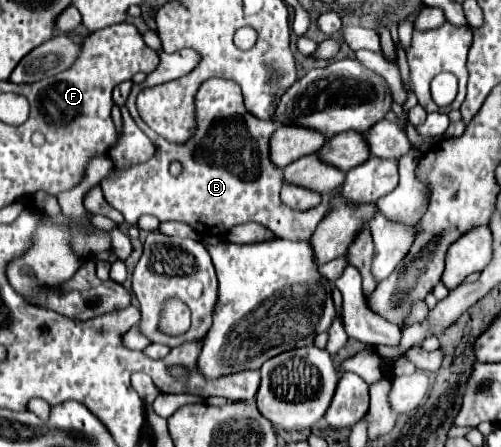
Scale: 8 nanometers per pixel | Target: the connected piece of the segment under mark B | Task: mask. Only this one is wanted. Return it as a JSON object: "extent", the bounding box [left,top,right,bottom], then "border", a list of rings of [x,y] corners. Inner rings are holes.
{"extent":[101,49,327,239],"border":[[[181,49],[177,53],[161,53],[159,67],[147,75],[141,85],[133,85],[127,99],[127,109],[139,129],[153,141],[155,155],[139,165],[113,167],[101,181],[103,195],[111,207],[123,213],[129,225],[135,225],[141,215],[155,215],[159,221],[183,221],[189,223],[201,237],[225,237],[225,233],[239,223],[259,223],[273,235],[287,239],[311,237],[317,223],[327,213],[327,203],[321,203],[307,211],[295,211],[283,207],[279,189],[283,183],[283,169],[269,157],[269,141],[275,133],[271,121],[261,121],[243,105],[241,89],[229,79],[209,79],[195,95],[197,125],[191,139],[185,143],[171,143],[151,131],[143,119],[135,113],[135,99],[141,89],[180,78],[199,63],[199,53],[193,49]],[[173,161],[181,163],[181,173],[175,177],[169,173]]]}

